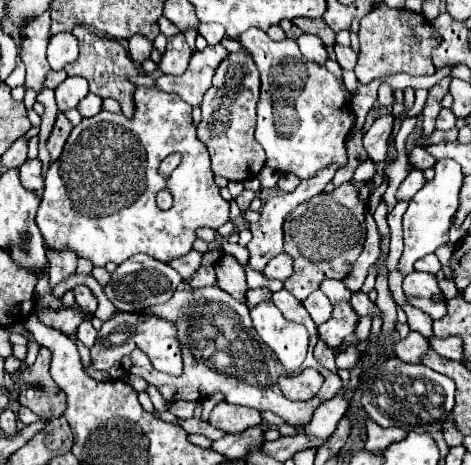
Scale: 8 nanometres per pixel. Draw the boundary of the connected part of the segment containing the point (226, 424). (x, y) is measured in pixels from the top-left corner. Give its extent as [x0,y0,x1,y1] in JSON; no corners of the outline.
[209,402,261,434]

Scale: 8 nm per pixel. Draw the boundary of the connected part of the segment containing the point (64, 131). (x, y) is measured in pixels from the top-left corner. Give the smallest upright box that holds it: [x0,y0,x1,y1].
[47,112,73,160]

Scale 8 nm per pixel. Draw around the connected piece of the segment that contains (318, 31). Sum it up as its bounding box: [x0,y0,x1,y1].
[291,18,335,46]

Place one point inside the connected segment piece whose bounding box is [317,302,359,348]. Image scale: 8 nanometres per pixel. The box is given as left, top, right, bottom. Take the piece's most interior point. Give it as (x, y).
(341, 325)

